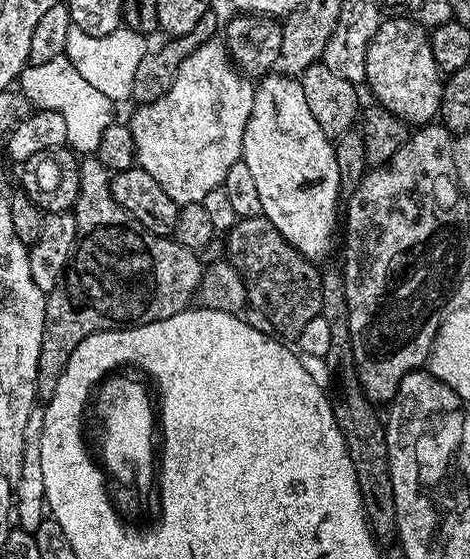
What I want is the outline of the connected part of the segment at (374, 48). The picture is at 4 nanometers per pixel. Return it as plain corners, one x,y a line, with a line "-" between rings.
399,16
380,21
371,36
365,56
366,85
375,93
374,101
392,117
408,127
422,128
440,113
444,79
434,62
428,31
406,16
395,17

